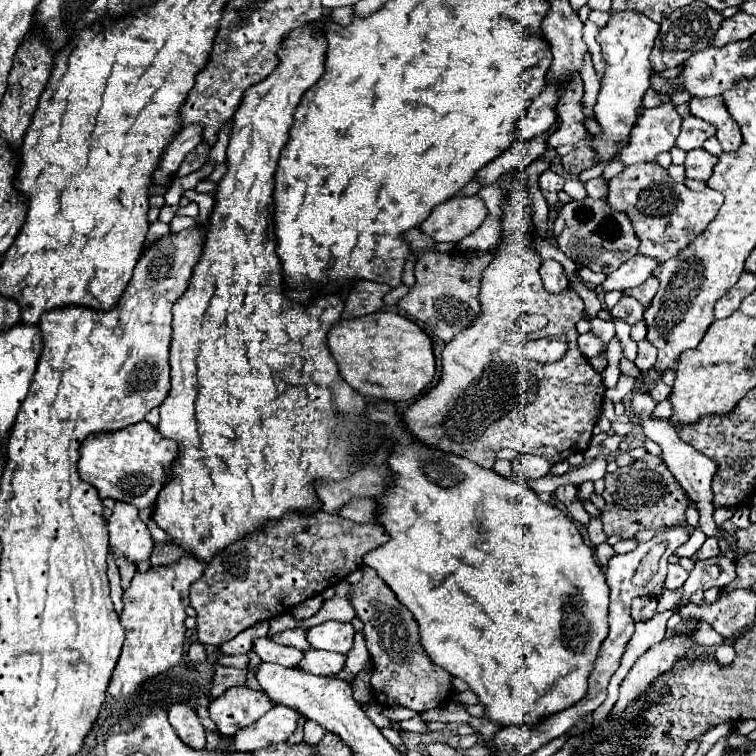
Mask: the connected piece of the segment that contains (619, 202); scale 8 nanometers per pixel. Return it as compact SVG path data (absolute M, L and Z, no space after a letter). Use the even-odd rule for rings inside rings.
M637 163L633 167L625 167L609 181L607 203L631 217L635 233L641 239L639 253L665 261L691 243L677 241L683 239L687 231L693 231L693 239L705 231L721 207L723 195L711 187L705 187L703 191L691 191L685 183L673 181L667 169L663 169L659 163Z

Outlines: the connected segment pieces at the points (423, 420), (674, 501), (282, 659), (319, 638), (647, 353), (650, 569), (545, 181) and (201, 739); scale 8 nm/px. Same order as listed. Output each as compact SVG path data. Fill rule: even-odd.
M505 173L501 179L509 179L505 183L505 187L509 189L509 195L507 195L507 205L505 205L505 215L503 215L501 253L495 255L495 259L483 271L483 281L481 281L481 291L479 291L483 315L471 327L461 331L457 337L453 337L453 341L445 345L443 357L441 357L443 373L441 373L439 383L421 399L417 399L413 405L409 405L401 413L401 419L409 435L417 439L419 443L445 451L445 453L465 457L485 469L493 469L495 453L503 447L509 447L521 453L541 455L553 465L553 463L565 461L573 453L587 449L591 441L591 431L601 415L605 387L603 387L601 375L591 367L589 359L581 355L581 351L577 349L579 335L575 331L575 323L581 321L585 315L583 301L577 293L573 293L571 287L569 291L563 291L561 295L549 295L543 289L543 283L539 277L541 257L537 251L533 251L533 247L527 241L529 223L531 223L529 193L523 189L523 181L519 179L519 173ZM523 313L545 315L549 319L549 325L545 325L543 329L535 333L523 333L517 327L517 319ZM547 335L567 337L569 349L559 361L537 363L537 361L527 359L521 353L521 347L527 341L547 337Z
M651 453L629 467L619 467L615 473L607 473L603 499L607 501L607 509L601 513L603 531L607 537L619 535L621 539L633 539L635 533L641 529L661 531L667 527L685 525L687 509L695 507L695 503L685 495L685 489L673 477L665 461Z
M263 637L253 645L253 651L261 657L261 661L269 663L279 663L283 667L297 667L299 661L303 659L303 651L287 645L277 645L271 639Z
M327 621L317 627L311 627L307 639L313 649L325 649L325 651L347 655L349 649L353 647L353 635L355 635L355 629L351 623Z
M647 339L639 341L639 353L635 359L635 365L639 367L639 371L647 373L655 365L655 357L657 357L657 349L653 349Z
M661 543L655 545L655 547L647 553L647 557L641 561L639 569L637 569L633 575L634 585L645 586L653 579L653 575L655 575L657 569L659 569L659 559L661 559L663 553L665 553L665 545L661 545Z
M551 169L543 171L543 173L539 175L539 189L541 189L543 197L547 199L547 203L549 203L549 207L551 207L551 205L557 203L557 191L563 189L563 177L561 177L559 173L551 171Z
M177 703L177 705L171 705L167 713L169 713L169 723L173 725L179 739L185 745L189 745L191 749L197 749L197 751L205 749L205 729L193 709Z

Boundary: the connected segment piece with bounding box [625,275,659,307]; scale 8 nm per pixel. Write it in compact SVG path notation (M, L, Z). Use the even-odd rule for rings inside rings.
M649 277L643 285L639 285L639 287L633 287L633 289L629 289L629 291L625 291L625 295L631 295L631 297L635 297L635 299L639 299L645 307L649 307L649 303L651 303L651 299L653 299L653 295L657 293L657 289L659 289L659 279L657 277Z

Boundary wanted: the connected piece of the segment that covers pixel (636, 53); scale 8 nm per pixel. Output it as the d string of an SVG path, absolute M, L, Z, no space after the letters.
M623 11L623 13L613 13L609 23L597 35L603 59L607 61L607 69L601 79L601 89L595 105L595 119L601 125L603 133L595 137L595 141L591 143L593 149L597 151L597 163L617 157L617 151L627 143L627 135L639 117L637 109L641 105L641 99L649 89L649 77L651 77L649 53L653 49L657 33L659 25L649 17L645 17L643 13Z

